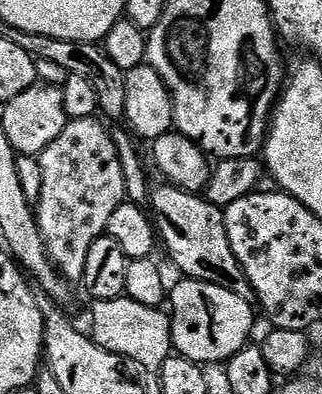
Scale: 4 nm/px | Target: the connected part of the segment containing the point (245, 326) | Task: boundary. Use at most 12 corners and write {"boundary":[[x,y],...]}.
{"boundary":[[183,278],[170,291],[174,349],[225,364],[252,341],[252,303]]}

